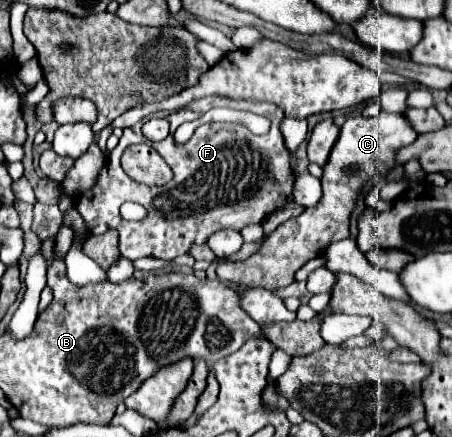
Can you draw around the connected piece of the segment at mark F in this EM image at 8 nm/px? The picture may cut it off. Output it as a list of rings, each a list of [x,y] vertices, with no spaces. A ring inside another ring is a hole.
[[[203,97],[195,99],[189,105],[173,111],[173,113],[151,113],[141,123],[127,127],[125,135],[119,139],[119,145],[109,153],[109,161],[105,159],[97,183],[93,189],[85,191],[81,197],[85,201],[75,201],[75,209],[85,221],[89,233],[101,235],[107,229],[115,229],[119,233],[119,251],[121,257],[131,261],[141,257],[155,259],[175,259],[193,243],[205,243],[207,237],[219,229],[235,229],[241,231],[249,223],[259,223],[269,213],[281,209],[285,203],[293,199],[293,171],[291,171],[291,155],[283,143],[283,135],[279,131],[279,123],[283,121],[283,111],[275,103],[265,101],[245,101],[245,99],[225,99],[225,97]],[[213,107],[231,107],[239,111],[249,111],[255,115],[263,115],[271,121],[271,129],[265,135],[253,135],[241,123],[221,123],[221,125],[201,125],[195,129],[193,137],[187,141],[187,147],[175,145],[175,129],[185,121],[195,121],[203,113]],[[153,117],[165,117],[171,123],[171,133],[167,139],[149,143],[159,155],[171,165],[175,177],[171,183],[163,187],[149,187],[125,177],[121,169],[121,153],[133,145],[143,143],[141,127]],[[125,201],[139,203],[147,209],[147,217],[141,221],[125,221],[119,215],[119,207]]]

